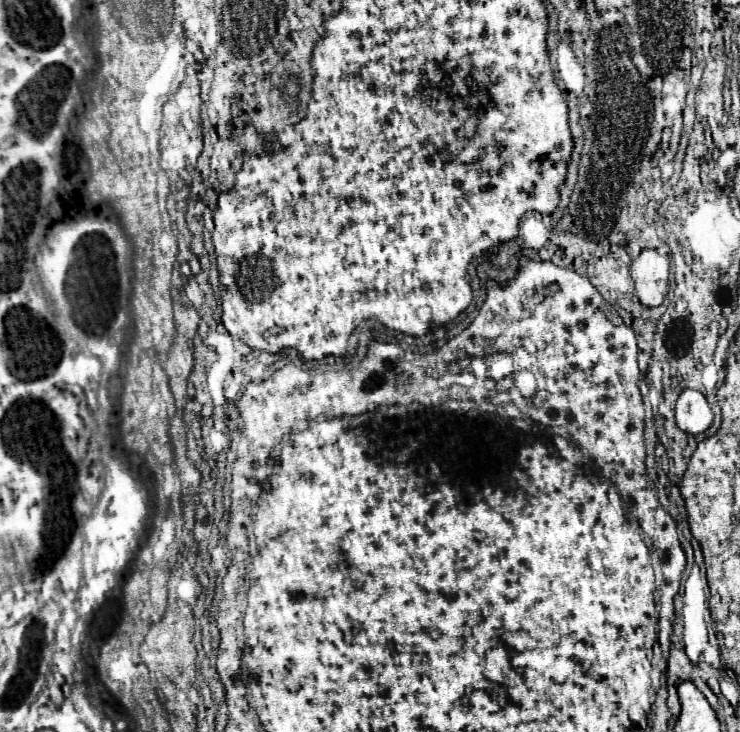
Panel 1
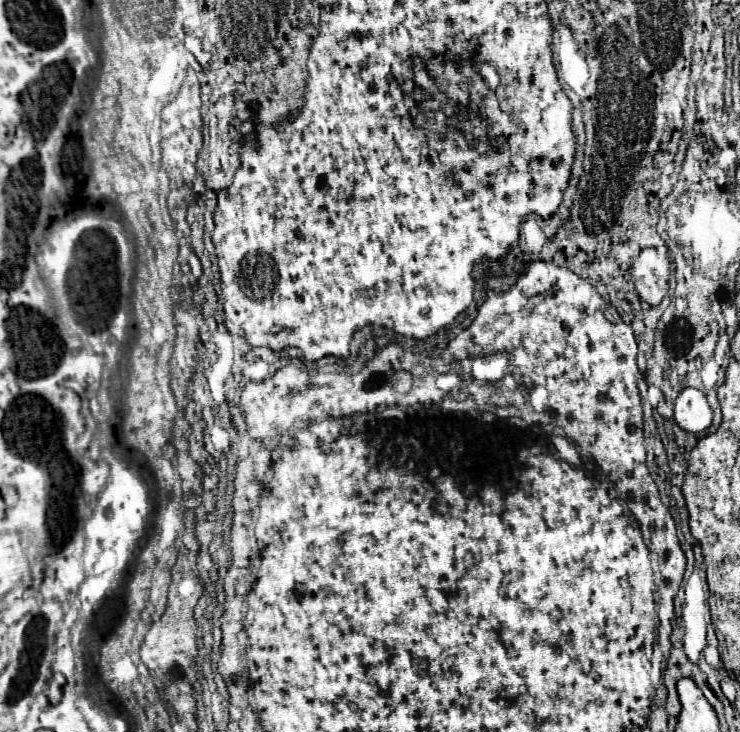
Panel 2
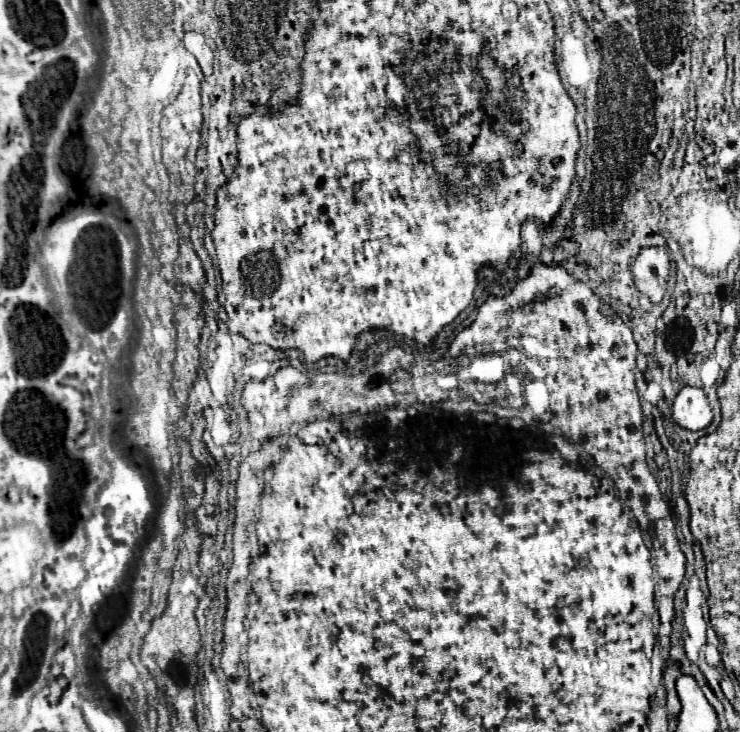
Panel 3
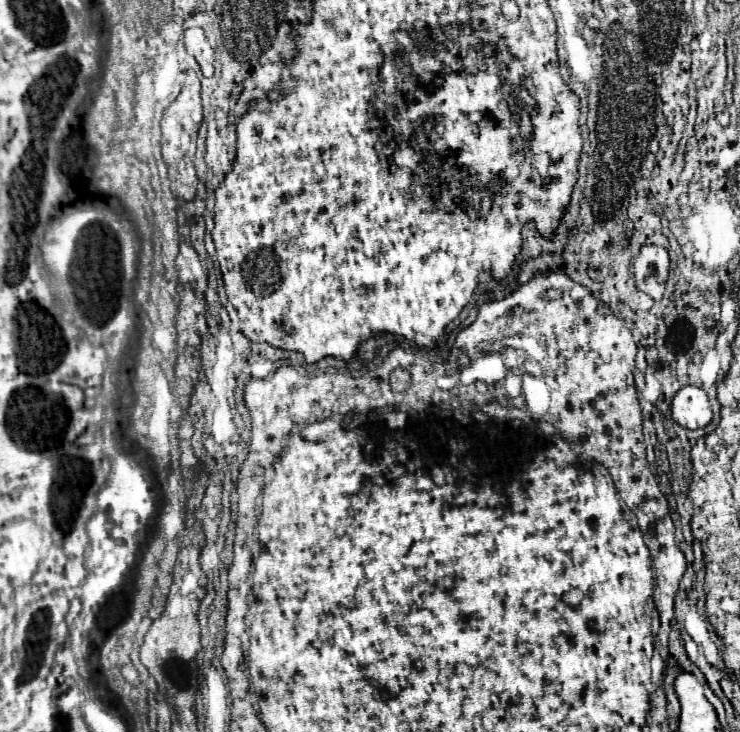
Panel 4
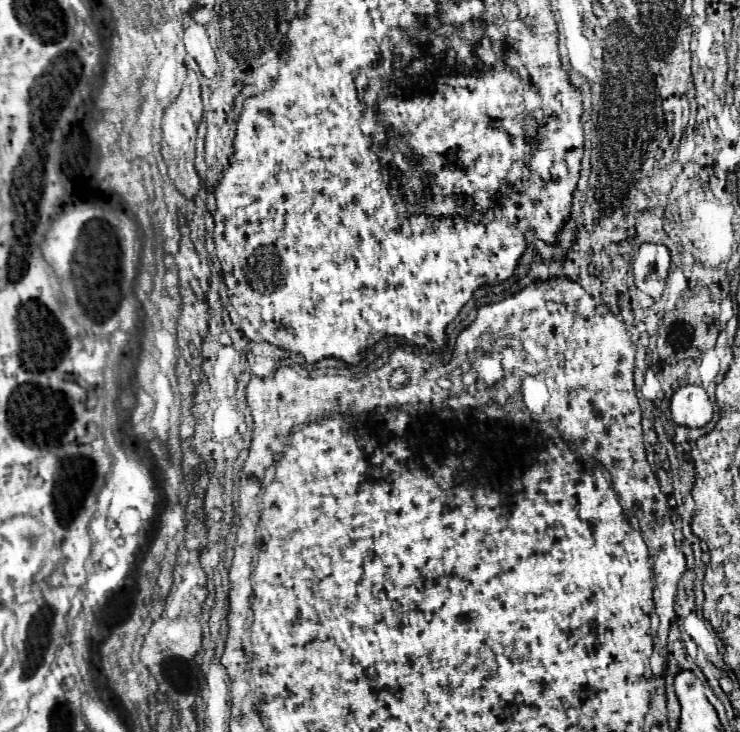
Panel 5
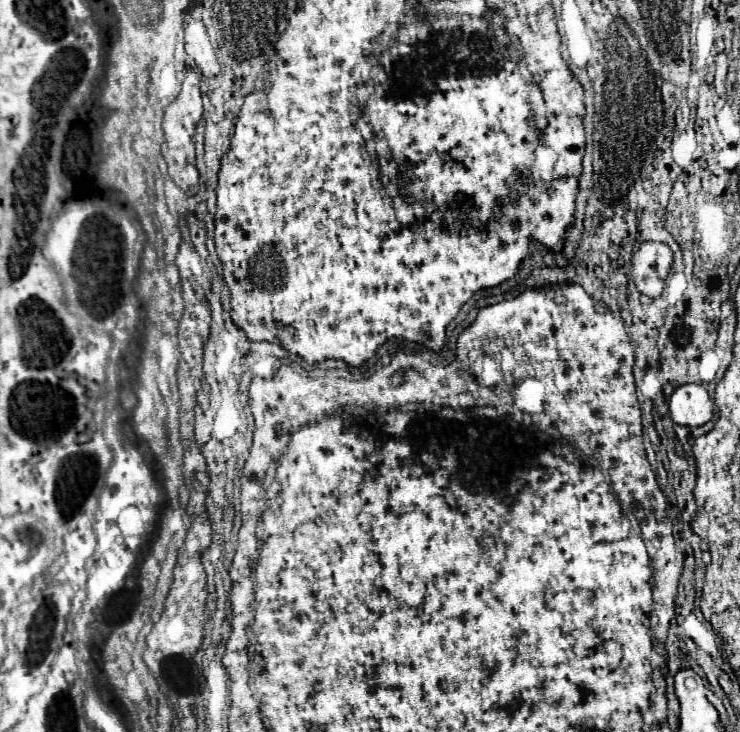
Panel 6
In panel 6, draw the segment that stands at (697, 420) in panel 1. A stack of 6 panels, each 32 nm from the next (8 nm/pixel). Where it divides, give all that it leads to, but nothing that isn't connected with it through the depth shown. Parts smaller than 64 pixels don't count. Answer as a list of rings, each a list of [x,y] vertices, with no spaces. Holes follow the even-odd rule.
[[[684,384],[674,390],[668,402],[670,416],[676,424],[682,426],[702,426],[712,420],[714,404],[708,398],[708,392],[700,384]]]

